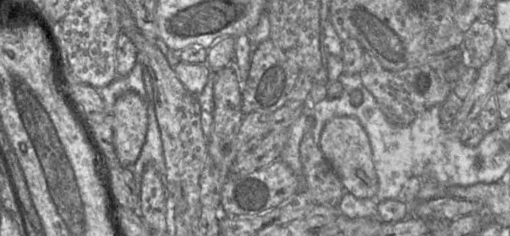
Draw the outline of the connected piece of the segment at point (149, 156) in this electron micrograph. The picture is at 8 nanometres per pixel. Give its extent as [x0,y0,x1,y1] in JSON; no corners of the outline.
[124,101,166,186]

